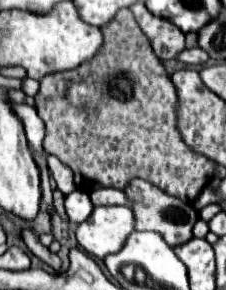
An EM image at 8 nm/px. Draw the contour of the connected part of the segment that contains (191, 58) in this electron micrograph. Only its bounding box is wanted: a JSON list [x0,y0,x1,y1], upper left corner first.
[179,48,209,66]

